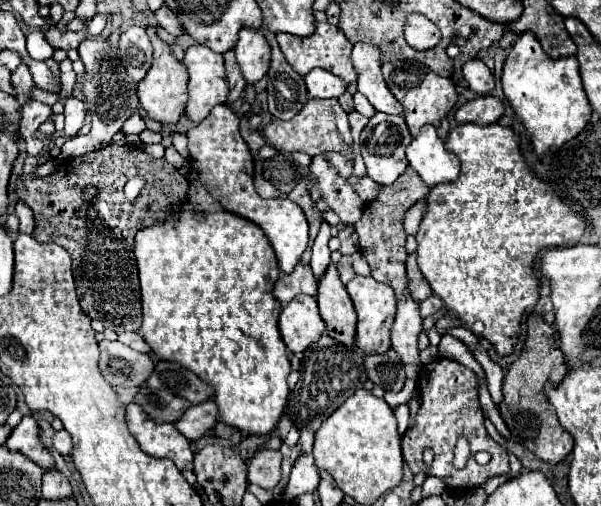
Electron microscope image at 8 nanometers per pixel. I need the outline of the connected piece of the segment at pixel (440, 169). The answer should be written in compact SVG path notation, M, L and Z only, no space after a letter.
M423 126L421 134L417 138L413 138L413 142L407 148L407 160L409 166L423 178L423 182L433 188L441 182L453 182L459 176L459 160L453 156L453 152L449 152L443 144L443 140L437 136L437 128L435 126Z

